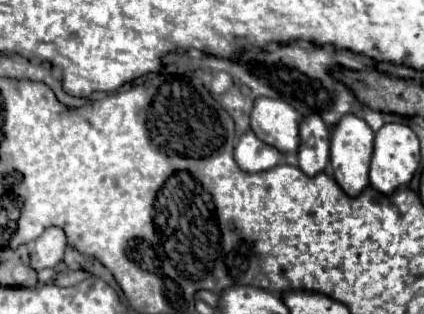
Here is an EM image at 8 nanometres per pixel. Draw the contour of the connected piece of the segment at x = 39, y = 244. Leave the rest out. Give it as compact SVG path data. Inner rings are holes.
M48 227L30 249L30 265L40 271L44 267L56 267L66 251L66 235L60 227Z

